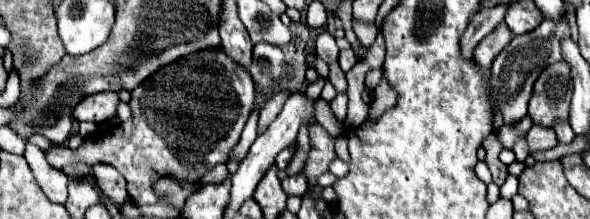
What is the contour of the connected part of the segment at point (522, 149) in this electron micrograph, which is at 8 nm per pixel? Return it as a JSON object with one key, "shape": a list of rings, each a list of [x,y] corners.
{"shape":[[[520,135],[516,141],[514,141],[514,155],[516,155],[516,159],[520,162],[524,162],[524,159],[530,155],[530,149],[528,149],[528,145],[526,145],[526,139],[524,139],[526,135]]]}

